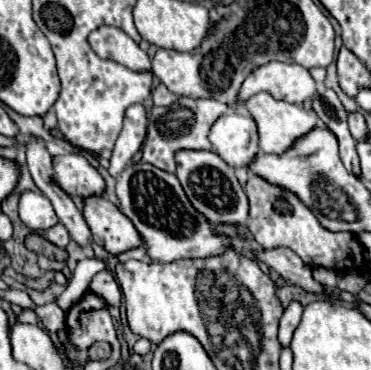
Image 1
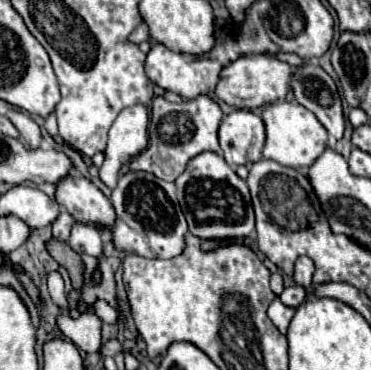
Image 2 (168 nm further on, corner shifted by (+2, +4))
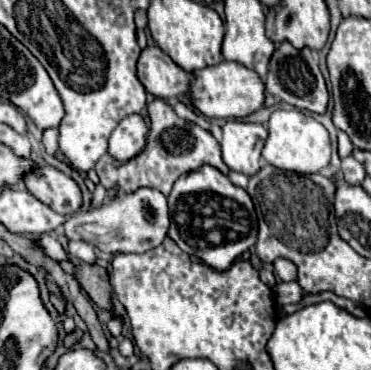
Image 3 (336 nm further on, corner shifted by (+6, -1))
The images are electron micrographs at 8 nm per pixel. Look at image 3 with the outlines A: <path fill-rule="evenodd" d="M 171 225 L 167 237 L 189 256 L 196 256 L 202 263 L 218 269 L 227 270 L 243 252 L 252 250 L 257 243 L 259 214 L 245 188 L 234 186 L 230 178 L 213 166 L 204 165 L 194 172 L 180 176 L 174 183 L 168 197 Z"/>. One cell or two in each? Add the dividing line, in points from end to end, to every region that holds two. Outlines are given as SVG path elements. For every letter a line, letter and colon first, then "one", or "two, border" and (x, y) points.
A: one

